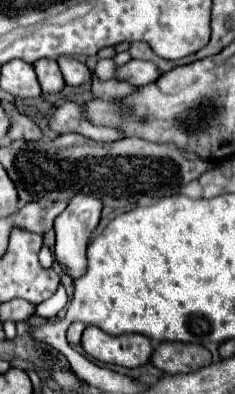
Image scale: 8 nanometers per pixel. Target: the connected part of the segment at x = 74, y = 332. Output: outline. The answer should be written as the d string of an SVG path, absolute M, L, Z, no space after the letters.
M71 323L69 329L67 329L67 341L71 345L79 345L81 335L83 335L83 329L85 329L85 323Z

